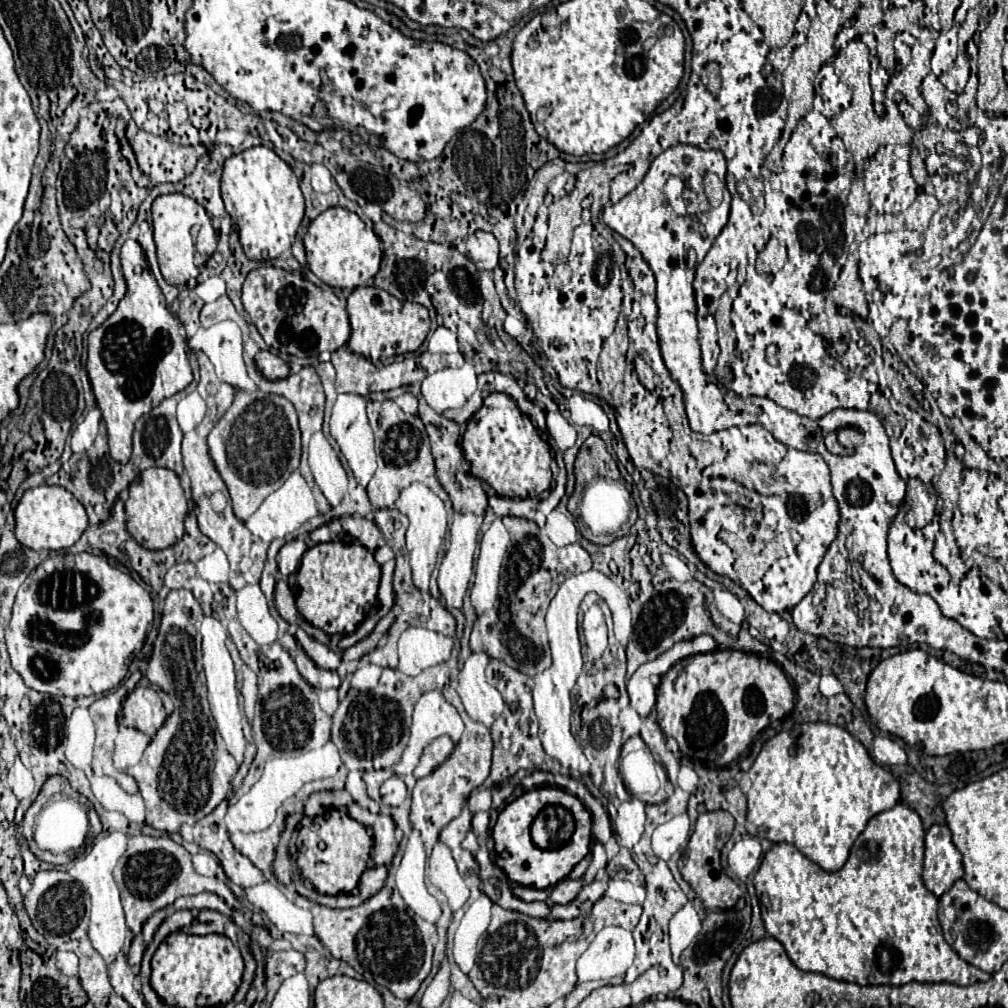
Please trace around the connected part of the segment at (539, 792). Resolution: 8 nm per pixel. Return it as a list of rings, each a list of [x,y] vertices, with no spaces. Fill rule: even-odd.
[[[550,786],[530,790],[530,792],[522,794],[520,798],[516,798],[514,802],[510,802],[500,812],[500,816],[498,816],[498,820],[492,828],[496,864],[508,874],[510,880],[514,880],[522,886],[552,888],[560,880],[564,880],[572,872],[572,868],[590,852],[590,844],[592,844],[590,824],[592,824],[592,816],[576,796],[570,796],[564,790],[550,788]],[[546,806],[562,806],[574,818],[574,826],[570,828],[570,834],[566,836],[566,842],[558,848],[552,848],[552,850],[538,848],[530,838],[530,826],[532,826],[534,818],[540,814],[540,810],[544,810]]]

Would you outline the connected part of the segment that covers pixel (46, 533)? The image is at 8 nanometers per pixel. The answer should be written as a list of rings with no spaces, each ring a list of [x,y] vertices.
[[[44,484],[38,488],[26,490],[14,512],[16,512],[16,538],[18,538],[18,542],[22,546],[38,550],[38,552],[40,550],[54,552],[54,550],[66,550],[66,548],[74,546],[88,526],[86,510],[62,486]]]

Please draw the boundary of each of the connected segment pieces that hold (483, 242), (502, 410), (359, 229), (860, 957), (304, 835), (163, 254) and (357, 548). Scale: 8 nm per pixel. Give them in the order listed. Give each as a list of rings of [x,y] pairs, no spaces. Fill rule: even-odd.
[[[474,232],[466,240],[468,256],[480,270],[494,270],[498,264],[498,240],[490,232]]]
[[[490,394],[484,398],[482,408],[468,422],[462,450],[472,466],[472,476],[484,480],[498,496],[532,498],[552,486],[550,446],[540,438],[530,418],[522,414],[518,404],[506,394]]]
[[[328,208],[316,220],[312,220],[304,236],[304,246],[308,268],[332,288],[354,290],[366,286],[368,280],[372,280],[380,270],[380,238],[354,212],[346,208]]]
[[[898,802],[894,808],[876,814],[866,830],[858,836],[858,840],[854,842],[852,850],[850,850],[850,858],[848,862],[838,870],[838,872],[824,872],[818,864],[810,862],[802,852],[796,850],[796,846],[792,844],[776,844],[772,846],[766,854],[764,860],[754,876],[754,886],[756,886],[756,894],[760,898],[760,910],[762,910],[762,920],[764,926],[768,930],[768,934],[772,938],[776,938],[784,950],[788,952],[790,960],[804,972],[818,972],[824,974],[828,978],[836,978],[836,980],[844,980],[844,982],[854,982],[860,986],[866,984],[886,984],[886,986],[904,986],[908,982],[922,982],[922,984],[936,984],[936,982],[950,982],[950,984],[960,984],[960,986],[970,986],[974,982],[986,982],[990,980],[990,974],[982,972],[980,968],[974,968],[972,964],[964,962],[944,940],[942,936],[942,928],[938,922],[938,898],[926,890],[924,882],[922,882],[922,858],[924,858],[924,826],[920,816],[904,802]]]
[[[330,810],[324,816],[316,816],[310,826],[302,826],[298,832],[298,868],[302,870],[302,876],[312,882],[312,886],[320,894],[336,896],[336,894],[348,894],[352,892],[362,872],[366,870],[366,862],[370,858],[372,838],[366,832],[366,826],[352,820],[342,810]],[[318,842],[324,842],[326,848],[320,850]]]
[[[184,194],[158,196],[152,204],[154,218],[154,242],[158,248],[158,264],[164,280],[174,286],[182,286],[192,278],[198,278],[206,260],[216,250],[218,234],[212,226],[206,210],[192,198]]]
[[[326,542],[316,544],[306,550],[302,558],[302,566],[298,570],[298,596],[296,608],[298,612],[316,628],[326,634],[342,634],[348,636],[356,630],[356,626],[370,612],[376,602],[378,582],[380,582],[380,566],[374,560],[372,552],[362,548],[362,544],[342,544],[342,542]]]

